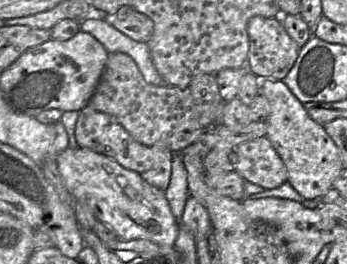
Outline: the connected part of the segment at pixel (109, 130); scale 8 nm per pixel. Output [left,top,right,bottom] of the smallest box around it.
[75,105,172,191]

